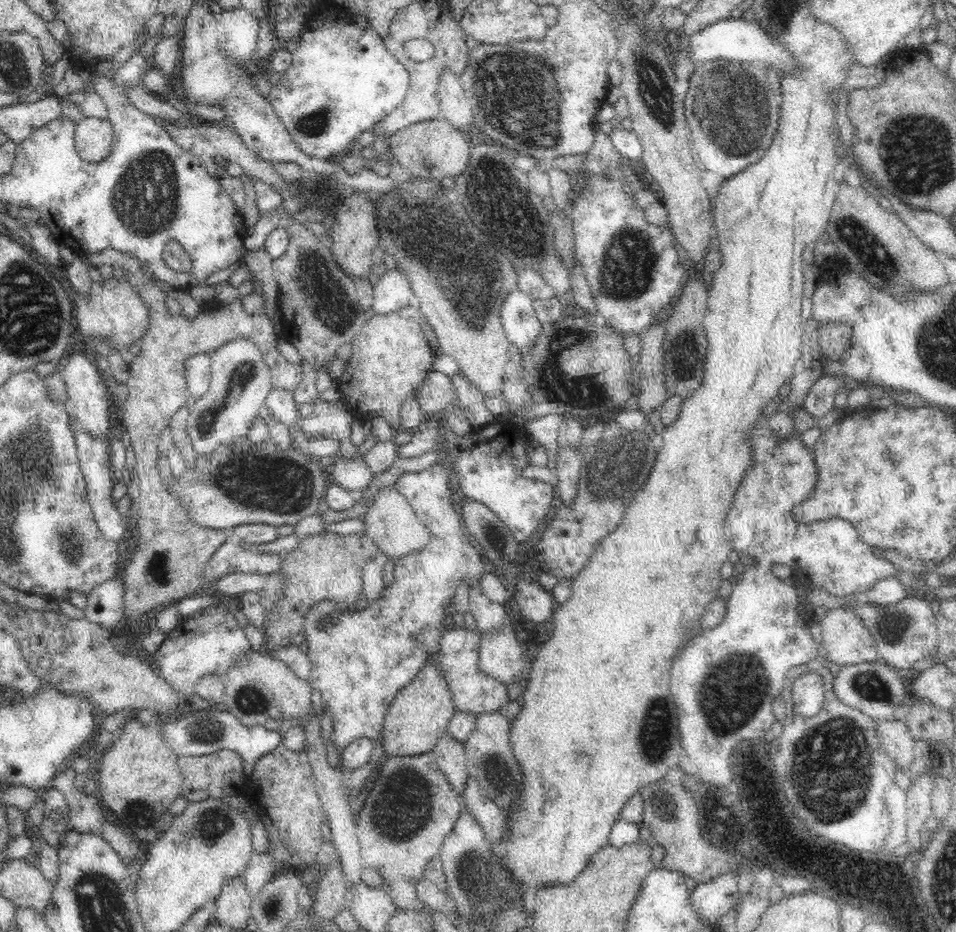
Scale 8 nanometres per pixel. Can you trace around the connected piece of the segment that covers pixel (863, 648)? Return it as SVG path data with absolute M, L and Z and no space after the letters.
M835 609L819 614L818 625L821 628L821 648L826 650L828 659L838 664L858 664L876 662L879 654L870 631L852 609Z

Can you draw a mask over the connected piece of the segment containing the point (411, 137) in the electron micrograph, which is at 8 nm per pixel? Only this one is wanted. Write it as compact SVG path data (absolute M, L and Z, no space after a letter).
M445 119L408 126L389 140L391 153L403 170L424 179L441 181L448 176L455 178L468 167L471 156L472 144L468 142L467 136L456 131Z

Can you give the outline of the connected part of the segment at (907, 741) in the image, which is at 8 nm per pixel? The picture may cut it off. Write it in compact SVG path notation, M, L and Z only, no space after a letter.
M878 720L876 732L889 758L892 758L898 768L909 774L910 766L914 762L914 747L917 740L910 734L910 729L904 721Z

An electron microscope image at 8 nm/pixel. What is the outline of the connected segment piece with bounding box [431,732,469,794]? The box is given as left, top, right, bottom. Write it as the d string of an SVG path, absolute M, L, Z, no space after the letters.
M447 732L438 741L438 745L431 752L435 755L440 772L446 776L450 786L461 794L469 778L465 746Z

